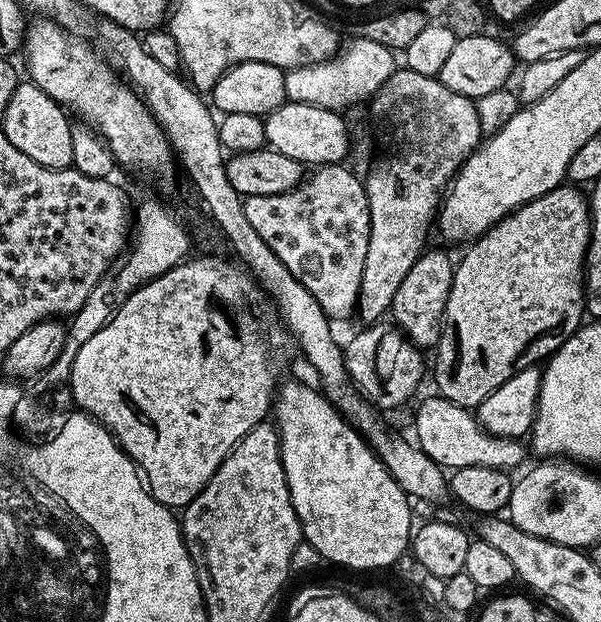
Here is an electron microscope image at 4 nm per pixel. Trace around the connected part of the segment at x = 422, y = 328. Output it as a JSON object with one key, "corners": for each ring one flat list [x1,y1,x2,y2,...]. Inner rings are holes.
{"corners":[[424,250,417,257,413,269,405,273,401,285,397,285,397,293,391,302,390,318,396,328,402,329,407,338,420,348,434,348,440,342,441,335,435,332,435,326,444,322,447,314,447,298,451,292,451,282,455,276,453,259,443,251]]}

